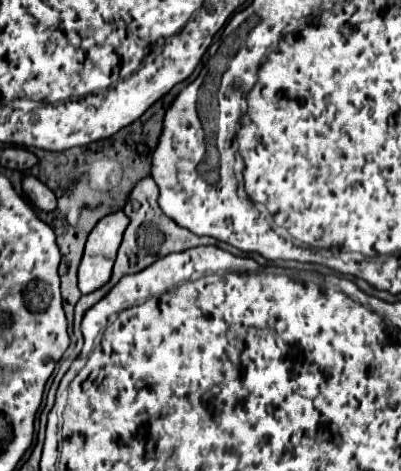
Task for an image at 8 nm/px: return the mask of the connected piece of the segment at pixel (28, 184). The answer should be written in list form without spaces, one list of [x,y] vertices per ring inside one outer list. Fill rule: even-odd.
[[[25,175],[23,181],[21,181],[21,187],[23,187],[23,195],[35,207],[39,207],[43,211],[53,211],[55,209],[55,193],[45,183],[41,183],[37,177]]]

